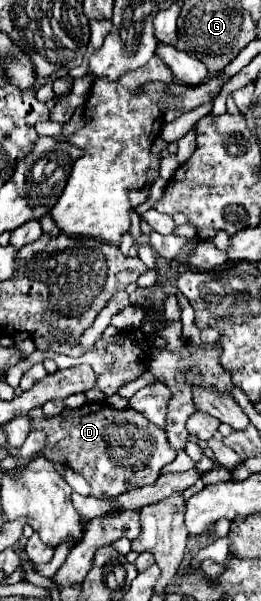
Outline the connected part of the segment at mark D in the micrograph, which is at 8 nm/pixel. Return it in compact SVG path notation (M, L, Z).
M87 402L81 408L65 408L59 416L47 418L41 408L33 408L29 412L31 430L45 432L45 448L37 454L43 454L49 462L57 462L63 466L71 466L75 472L83 474L91 486L91 496L95 498L115 498L123 492L141 488L145 484L155 484L155 480L161 476L163 466L175 460L177 452L167 444L167 436L161 428L151 424L141 412L135 412L133 408L113 408L107 402Z

